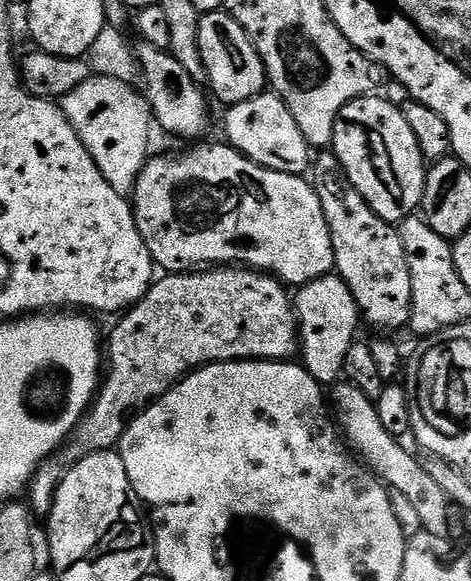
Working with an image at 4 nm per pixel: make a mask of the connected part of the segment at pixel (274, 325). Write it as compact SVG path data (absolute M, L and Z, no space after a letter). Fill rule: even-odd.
M214 266L209 270L191 270L166 274L155 279L148 294L121 317L110 332L110 341L104 344L104 360L108 367L99 383L98 394L90 411L74 428L74 435L61 449L47 458L28 485L29 507L35 513L49 513L54 491L64 478L69 465L83 460L93 452L109 452L122 439L127 424L154 401L169 392L184 376L205 368L208 364L224 364L227 360L281 360L289 361L299 351L298 317L294 314L291 293L287 285L273 276L245 266Z

